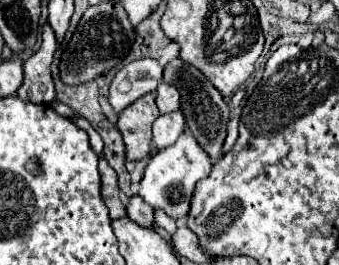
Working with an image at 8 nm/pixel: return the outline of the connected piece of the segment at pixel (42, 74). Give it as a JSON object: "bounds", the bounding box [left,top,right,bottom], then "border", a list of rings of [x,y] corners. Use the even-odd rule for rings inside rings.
{"bounds":[17,23,57,105],"border":[[[49,23],[43,25],[43,41],[41,47],[25,61],[25,79],[23,85],[17,89],[21,99],[31,103],[45,103],[49,105],[55,99],[53,79],[51,79],[51,61],[57,49],[57,39]]]}

